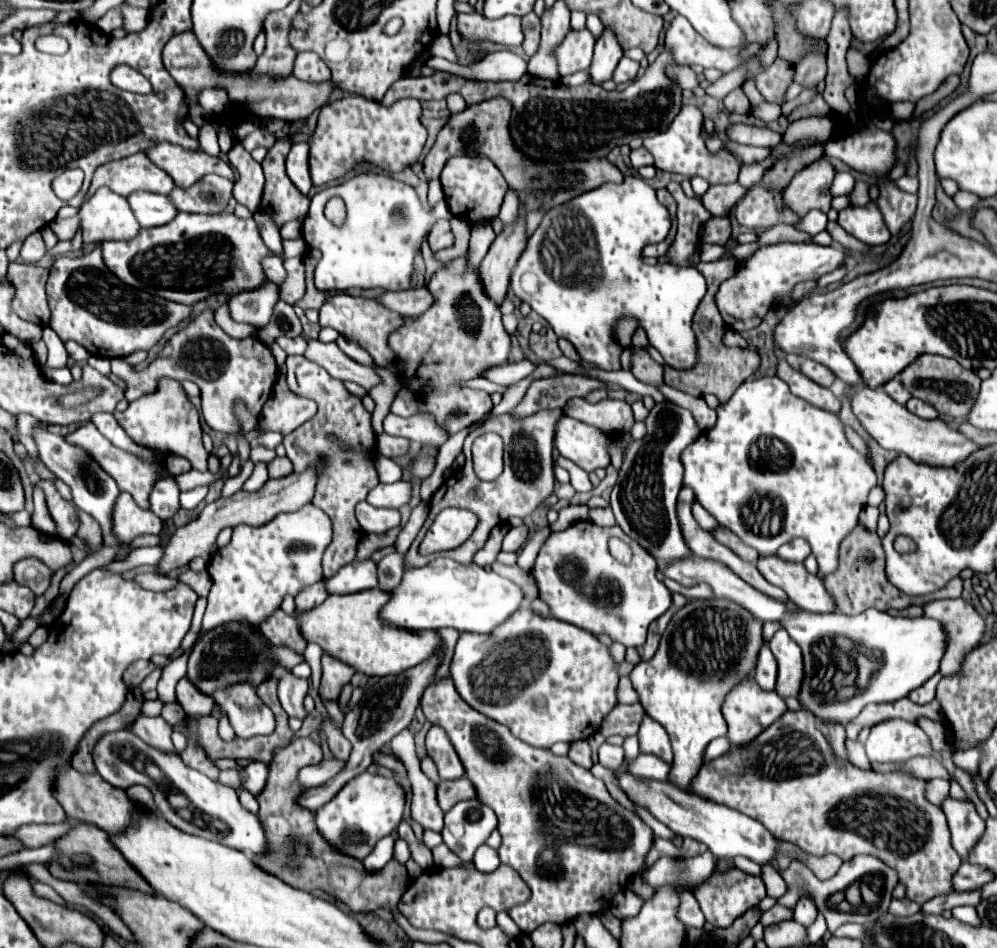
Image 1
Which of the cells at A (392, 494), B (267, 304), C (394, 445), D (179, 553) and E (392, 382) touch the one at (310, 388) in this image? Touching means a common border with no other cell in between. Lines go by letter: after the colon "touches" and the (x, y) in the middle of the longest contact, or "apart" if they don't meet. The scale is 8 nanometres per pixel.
A: touches (369, 491)
B: apart
C: touches (376, 443)
D: touches (315, 485)
E: touches (372, 424)

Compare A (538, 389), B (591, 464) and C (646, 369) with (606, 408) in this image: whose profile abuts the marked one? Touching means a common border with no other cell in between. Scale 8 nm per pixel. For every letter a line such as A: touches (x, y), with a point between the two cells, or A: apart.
A: touches (572, 398)
B: touches (589, 424)
C: apart

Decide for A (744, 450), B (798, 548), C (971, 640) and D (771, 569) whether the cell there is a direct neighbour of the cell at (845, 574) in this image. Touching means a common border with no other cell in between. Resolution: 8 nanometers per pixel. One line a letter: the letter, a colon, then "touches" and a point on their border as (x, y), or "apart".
A: touches (838, 552)
B: apart
C: touches (941, 599)
D: touches (830, 592)

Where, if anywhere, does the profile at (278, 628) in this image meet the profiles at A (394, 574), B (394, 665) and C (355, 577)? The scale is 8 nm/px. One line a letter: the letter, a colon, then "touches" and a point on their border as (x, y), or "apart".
A: apart
B: touches (300, 631)
C: apart

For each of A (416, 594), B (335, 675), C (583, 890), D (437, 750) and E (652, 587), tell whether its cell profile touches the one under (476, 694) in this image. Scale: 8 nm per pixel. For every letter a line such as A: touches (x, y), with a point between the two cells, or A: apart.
A: touches (495, 627)
B: apart
C: touches (493, 719)
D: apart
E: touches (575, 625)

